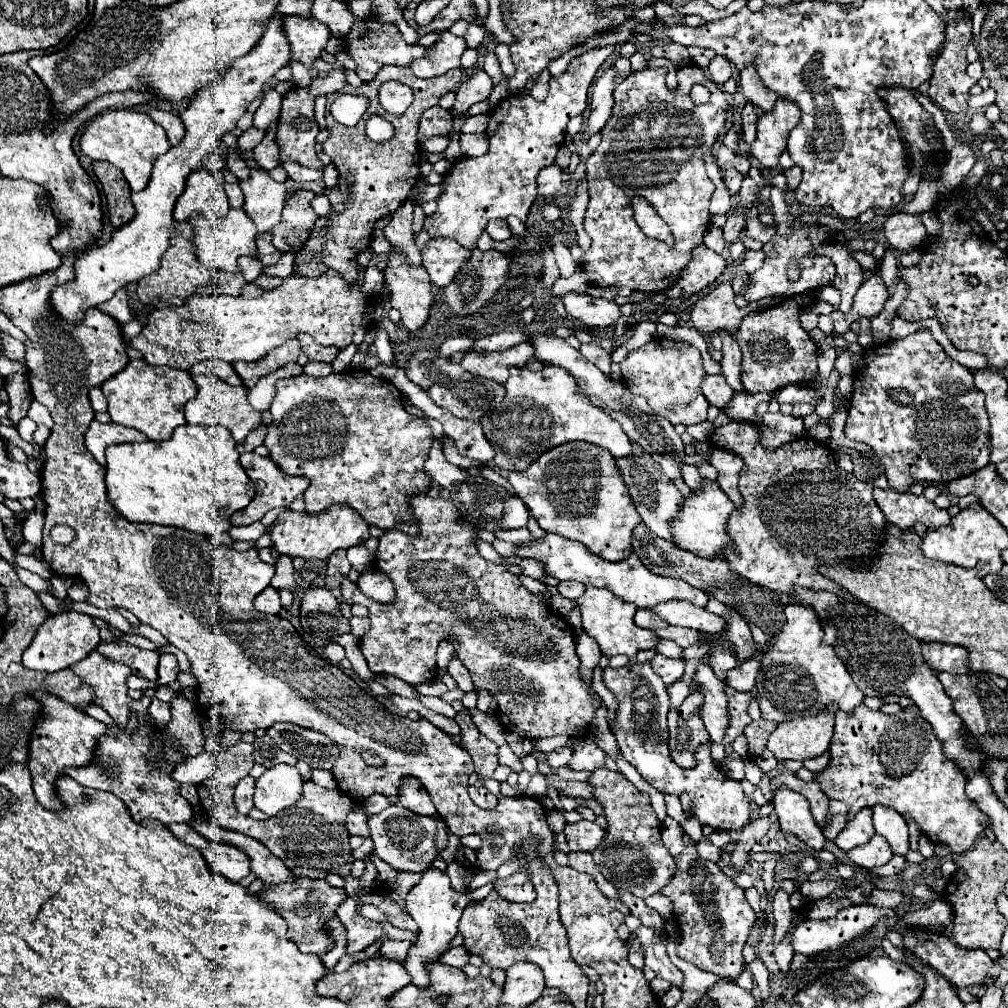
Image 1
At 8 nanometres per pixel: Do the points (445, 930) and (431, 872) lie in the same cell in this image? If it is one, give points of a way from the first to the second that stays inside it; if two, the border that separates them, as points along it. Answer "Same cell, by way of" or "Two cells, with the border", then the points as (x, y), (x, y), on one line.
Same cell, by way of (438, 901)

